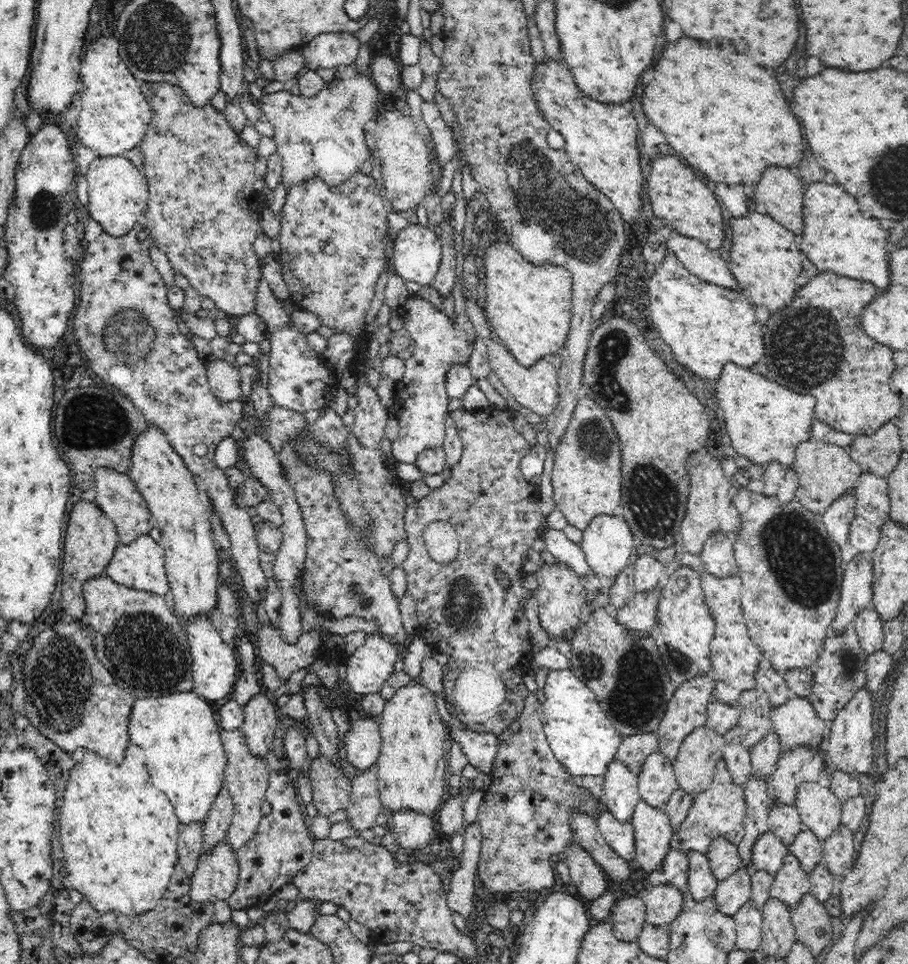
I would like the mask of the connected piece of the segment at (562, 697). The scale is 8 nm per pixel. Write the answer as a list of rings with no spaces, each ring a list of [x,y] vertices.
[[[571,669],[552,670],[547,675],[544,685],[544,696],[546,700],[542,704],[543,729],[554,756],[563,764],[566,770],[573,776],[603,776],[608,764],[615,759],[619,744],[623,737],[614,728],[612,721],[600,708],[598,699],[593,690],[586,686]]]

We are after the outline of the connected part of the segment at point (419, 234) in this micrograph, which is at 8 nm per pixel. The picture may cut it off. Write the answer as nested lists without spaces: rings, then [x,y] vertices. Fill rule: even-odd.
[[[411,221],[397,234],[393,264],[404,280],[430,285],[441,264],[440,237],[432,228]]]

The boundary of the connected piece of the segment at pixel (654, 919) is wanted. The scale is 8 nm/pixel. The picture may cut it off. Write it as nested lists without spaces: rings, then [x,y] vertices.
[[[674,885],[645,886],[634,893],[644,901],[646,923],[664,927],[678,918],[683,898]]]

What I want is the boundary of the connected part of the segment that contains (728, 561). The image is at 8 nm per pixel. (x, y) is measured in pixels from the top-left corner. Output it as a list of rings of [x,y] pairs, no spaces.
[[[713,533],[706,538],[699,558],[704,562],[704,568],[710,574],[730,575],[736,571],[734,556],[735,535]]]

